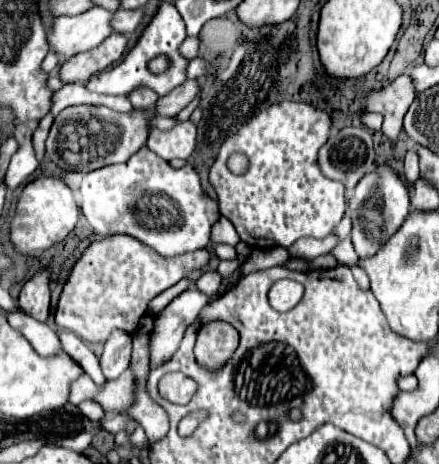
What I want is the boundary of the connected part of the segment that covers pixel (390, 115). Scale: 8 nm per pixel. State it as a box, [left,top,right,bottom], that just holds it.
[367,74,417,144]

